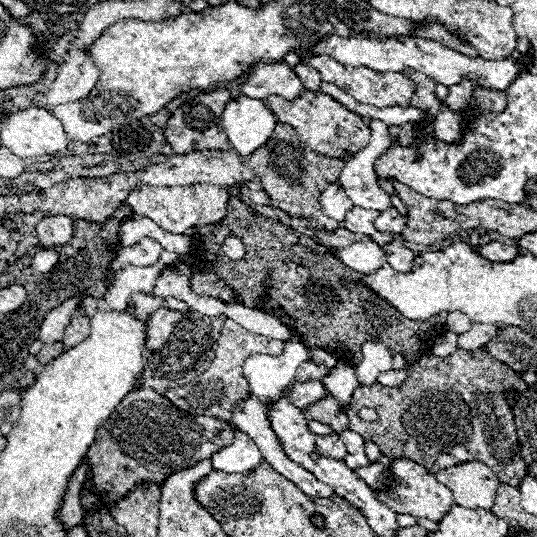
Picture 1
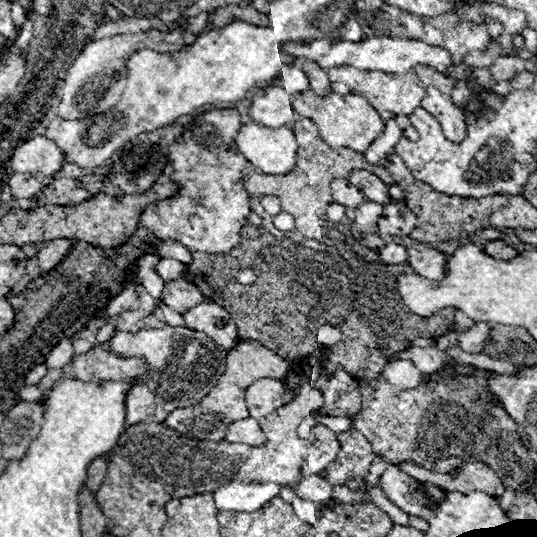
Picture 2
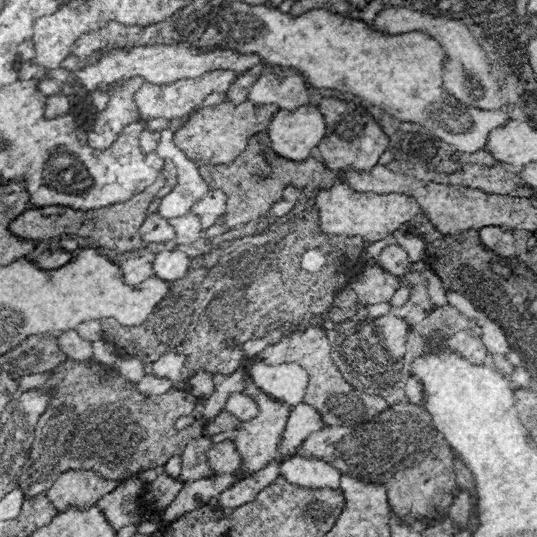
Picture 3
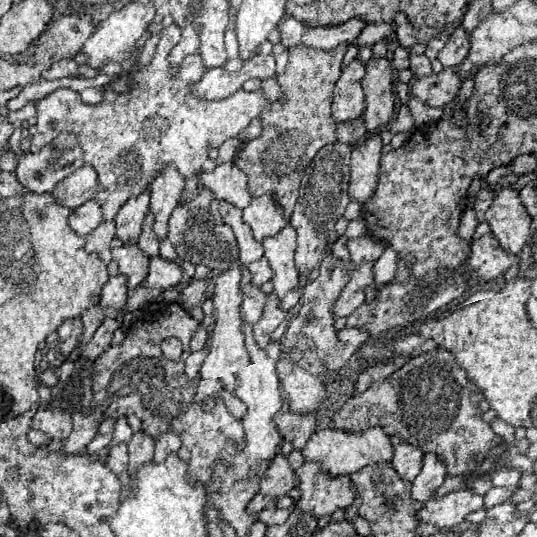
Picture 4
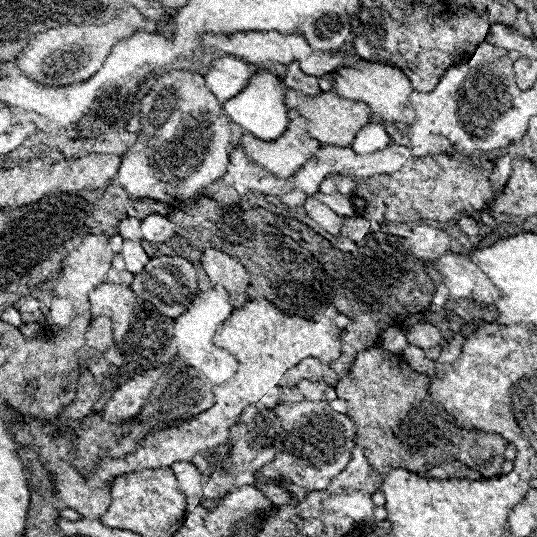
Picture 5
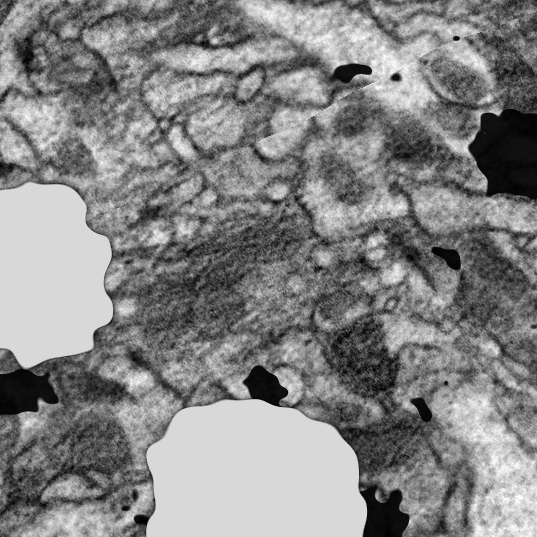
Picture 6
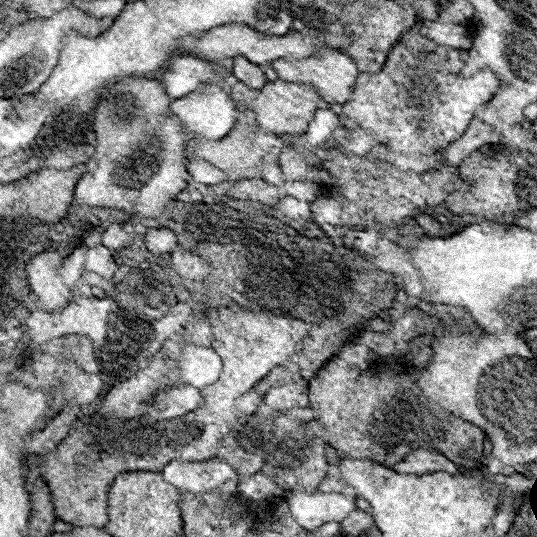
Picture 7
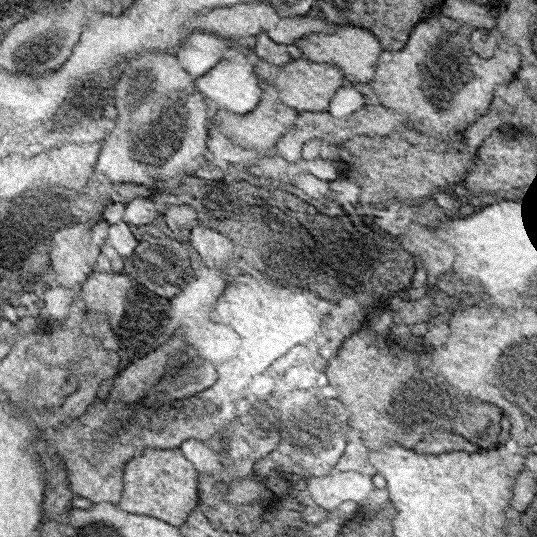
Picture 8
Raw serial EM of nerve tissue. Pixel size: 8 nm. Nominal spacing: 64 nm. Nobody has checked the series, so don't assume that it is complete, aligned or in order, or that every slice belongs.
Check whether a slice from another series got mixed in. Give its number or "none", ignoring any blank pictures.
4

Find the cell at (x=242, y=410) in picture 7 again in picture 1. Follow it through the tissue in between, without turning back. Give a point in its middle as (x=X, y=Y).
(x=302, y=395)

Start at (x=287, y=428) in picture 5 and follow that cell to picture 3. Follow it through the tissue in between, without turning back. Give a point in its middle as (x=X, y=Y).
(x=194, y=466)

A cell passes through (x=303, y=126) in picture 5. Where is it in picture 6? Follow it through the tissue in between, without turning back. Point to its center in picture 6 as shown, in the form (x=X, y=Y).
(x=240, y=174)

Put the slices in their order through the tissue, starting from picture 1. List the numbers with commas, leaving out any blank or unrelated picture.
1, 3, 2, 6, 7, 8, 5

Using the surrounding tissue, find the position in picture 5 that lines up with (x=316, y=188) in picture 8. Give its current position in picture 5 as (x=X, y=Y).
(x=332, y=222)

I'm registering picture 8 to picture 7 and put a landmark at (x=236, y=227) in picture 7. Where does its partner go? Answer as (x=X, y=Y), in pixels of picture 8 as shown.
(x=256, y=204)

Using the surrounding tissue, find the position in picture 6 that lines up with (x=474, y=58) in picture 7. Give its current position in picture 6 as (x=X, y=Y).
(x=23, y=79)

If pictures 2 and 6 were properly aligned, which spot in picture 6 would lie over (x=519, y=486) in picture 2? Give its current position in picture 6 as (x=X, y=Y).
(x=24, y=496)

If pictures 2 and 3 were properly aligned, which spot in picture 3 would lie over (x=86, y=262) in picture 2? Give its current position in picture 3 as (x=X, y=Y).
(x=473, y=249)

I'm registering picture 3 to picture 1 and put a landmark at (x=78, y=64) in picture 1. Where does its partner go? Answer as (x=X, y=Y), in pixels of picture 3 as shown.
(x=469, y=75)

